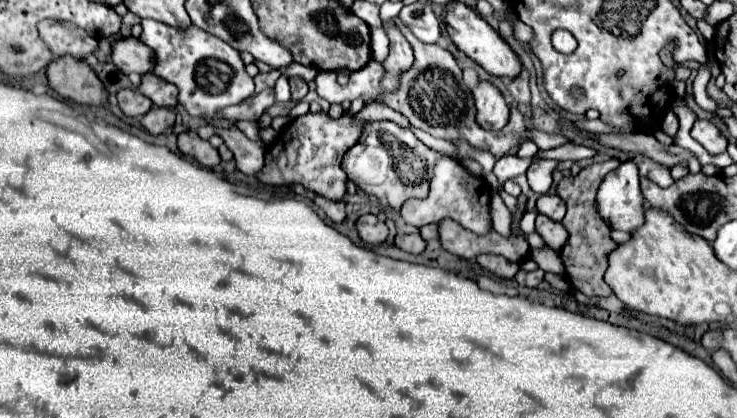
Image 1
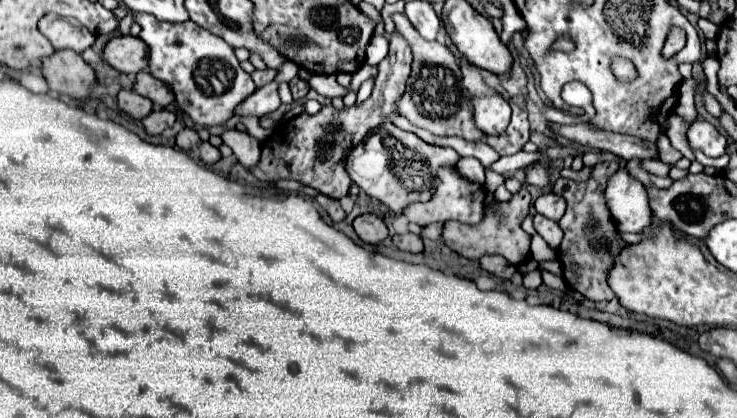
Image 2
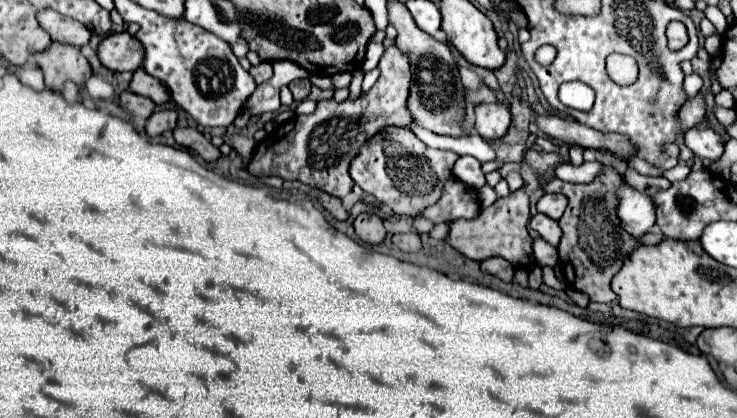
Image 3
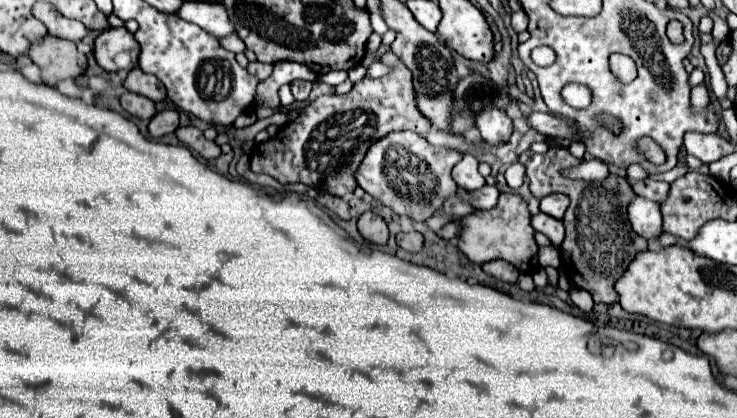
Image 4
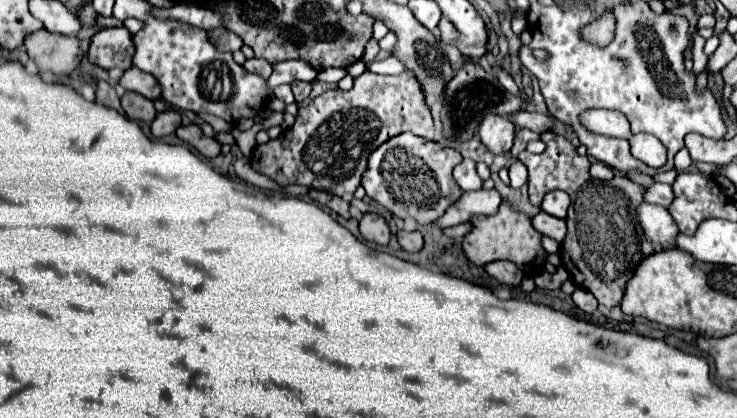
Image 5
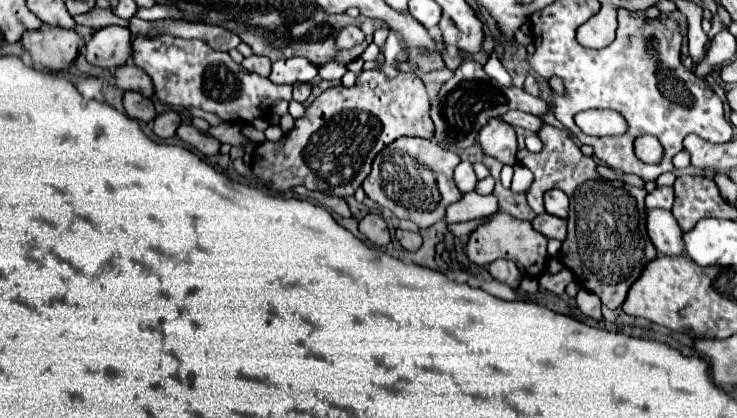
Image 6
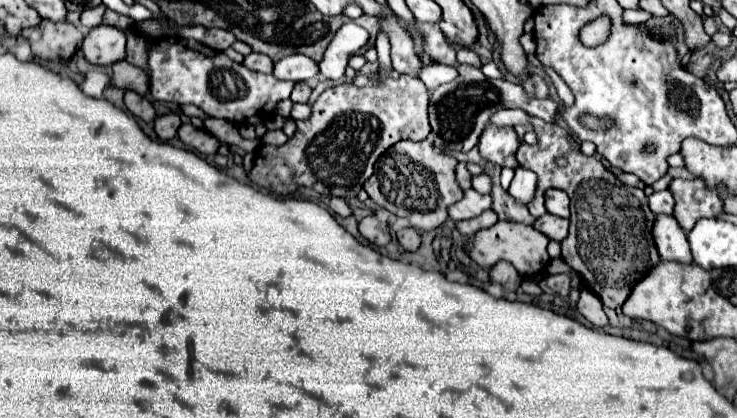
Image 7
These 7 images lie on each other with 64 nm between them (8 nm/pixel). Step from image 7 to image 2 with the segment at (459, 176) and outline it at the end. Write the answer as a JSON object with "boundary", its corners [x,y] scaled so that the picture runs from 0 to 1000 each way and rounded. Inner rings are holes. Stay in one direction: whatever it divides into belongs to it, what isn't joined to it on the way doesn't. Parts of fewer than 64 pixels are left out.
{"boundary":[[[624,378],[619,388],[619,411],[646,440],[657,440],[657,397],[646,378]]]}

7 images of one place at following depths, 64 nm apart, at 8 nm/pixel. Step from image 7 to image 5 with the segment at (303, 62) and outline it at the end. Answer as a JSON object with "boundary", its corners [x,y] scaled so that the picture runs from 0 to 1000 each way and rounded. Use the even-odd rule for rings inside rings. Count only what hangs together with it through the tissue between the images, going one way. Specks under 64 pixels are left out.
{"boundary":[[[385,144],[385,148],[372,153],[372,172],[364,187],[364,206],[374,211],[380,201],[396,201],[402,191],[426,196],[429,177],[431,172],[412,144]]]}

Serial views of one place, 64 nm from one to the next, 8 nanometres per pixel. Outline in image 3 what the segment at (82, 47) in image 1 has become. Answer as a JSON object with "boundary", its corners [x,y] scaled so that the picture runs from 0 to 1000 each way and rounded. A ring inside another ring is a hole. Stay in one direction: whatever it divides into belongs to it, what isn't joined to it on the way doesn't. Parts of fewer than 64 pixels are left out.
{"boundary":[[[60,19],[49,33],[49,43],[52,43],[54,62],[76,100],[87,100],[87,105],[98,105],[98,110],[109,115],[122,96],[122,72],[114,57],[109,57],[98,43],[87,43],[76,24]]]}

